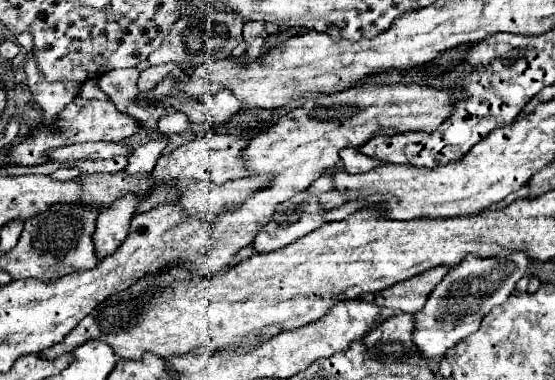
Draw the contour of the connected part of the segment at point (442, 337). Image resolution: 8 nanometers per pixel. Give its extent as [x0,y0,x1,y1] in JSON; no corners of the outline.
[413,250,527,364]

